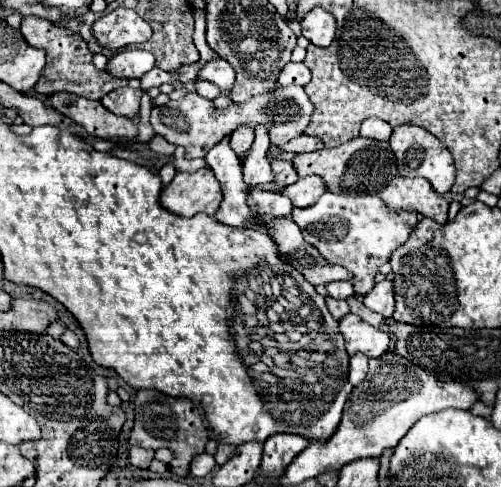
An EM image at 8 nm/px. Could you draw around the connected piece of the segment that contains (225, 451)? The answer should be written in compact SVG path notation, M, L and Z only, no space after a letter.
M219 444L219 446L217 446L217 452L215 452L215 460L217 460L217 464L221 466L221 464L225 464L233 454L235 454L235 446L233 446L233 444Z

